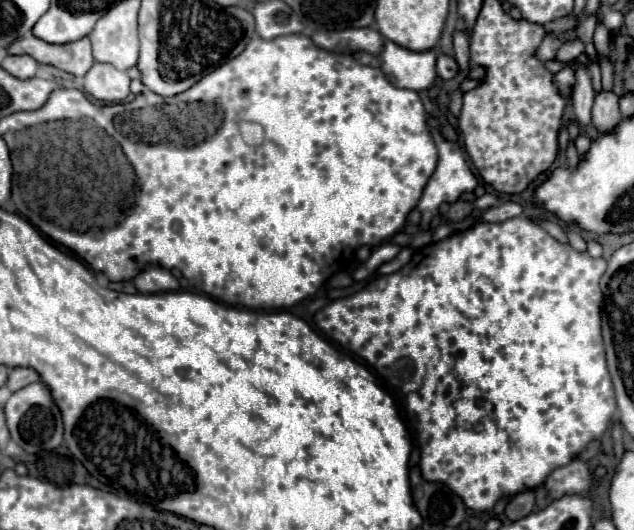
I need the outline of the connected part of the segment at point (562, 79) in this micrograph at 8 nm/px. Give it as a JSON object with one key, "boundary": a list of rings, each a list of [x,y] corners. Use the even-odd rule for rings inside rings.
{"boundary":[[[566,66],[558,74],[554,74],[554,80],[556,80],[558,88],[560,88],[560,94],[566,96],[566,98],[570,98],[570,88],[574,84],[574,70],[570,66]]]}

